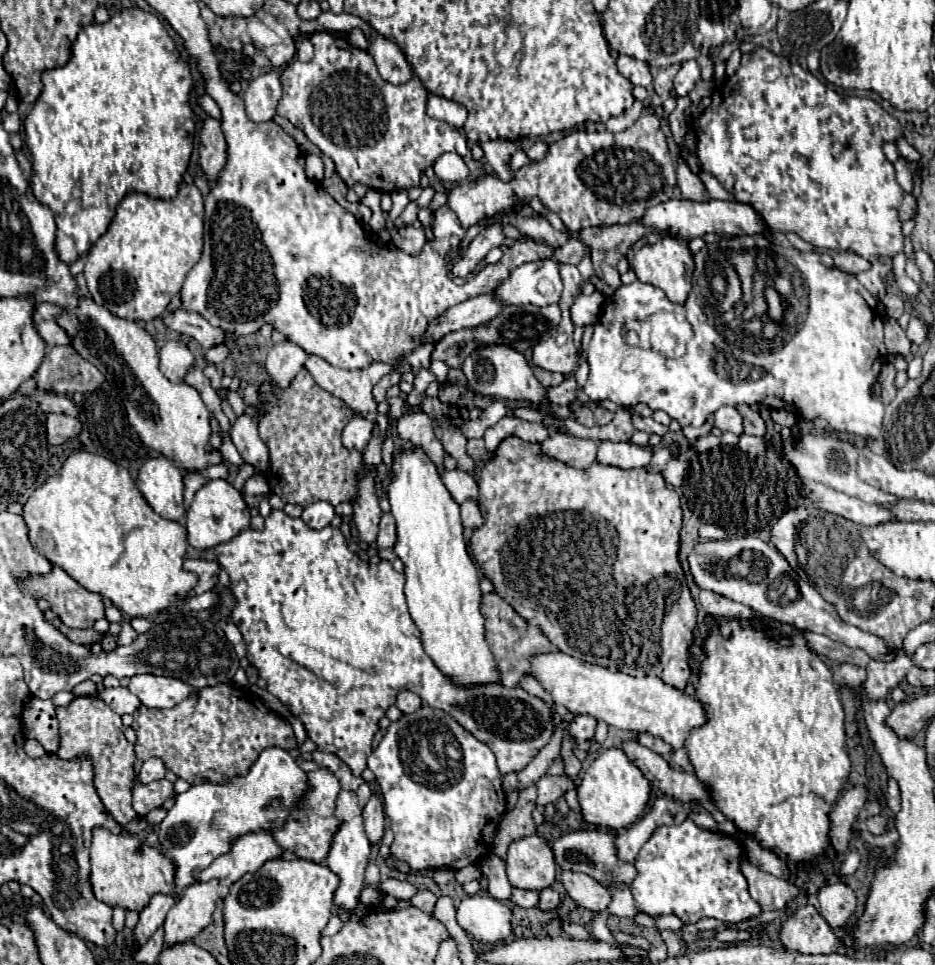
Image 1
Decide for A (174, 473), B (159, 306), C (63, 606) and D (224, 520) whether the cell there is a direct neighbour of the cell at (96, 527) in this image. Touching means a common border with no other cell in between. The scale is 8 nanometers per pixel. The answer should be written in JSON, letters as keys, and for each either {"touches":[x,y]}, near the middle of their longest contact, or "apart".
{"A":{"touches":[152,507]},"B":"apart","C":{"touches":[77,581]},"D":{"touches":[187,535]}}

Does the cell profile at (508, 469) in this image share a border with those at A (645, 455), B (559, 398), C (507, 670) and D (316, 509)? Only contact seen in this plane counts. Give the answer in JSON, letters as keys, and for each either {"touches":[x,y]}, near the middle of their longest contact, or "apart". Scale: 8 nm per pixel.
{"A":{"touches":[620,467]},"B":"apart","C":{"touches":[525,619]},"D":"apart"}

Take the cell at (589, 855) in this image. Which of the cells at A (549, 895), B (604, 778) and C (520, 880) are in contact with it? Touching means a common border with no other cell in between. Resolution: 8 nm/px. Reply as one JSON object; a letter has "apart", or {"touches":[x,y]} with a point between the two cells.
{"A":"apart","B":{"touches":[606,829]},"C":{"touches":[552,853]}}

